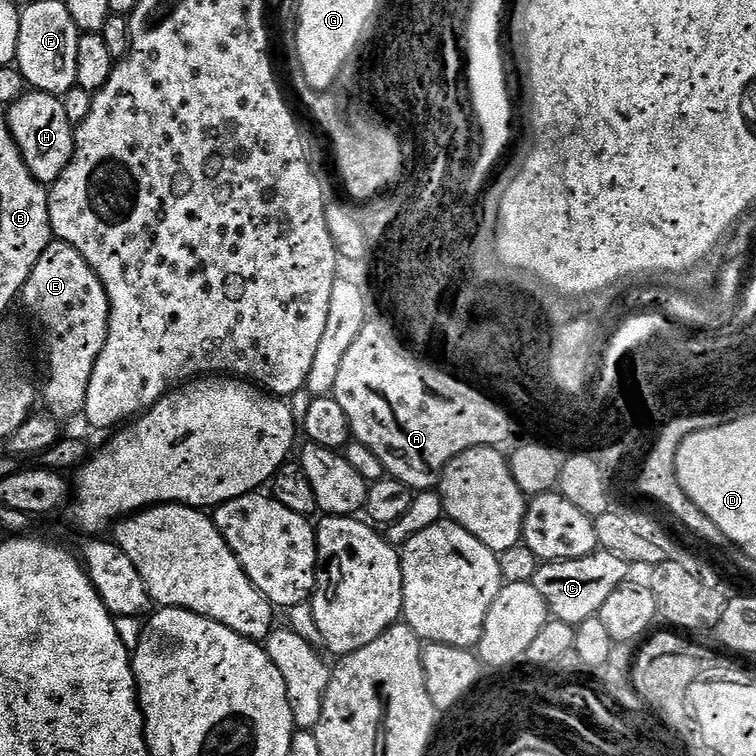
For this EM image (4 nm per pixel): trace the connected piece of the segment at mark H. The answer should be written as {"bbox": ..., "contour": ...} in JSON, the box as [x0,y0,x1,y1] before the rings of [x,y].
{"bbox":[7,90,76,186],"contour":[[[28,90],[22,98],[18,98],[18,102],[10,105],[7,114],[8,128],[24,155],[30,174],[34,174],[39,184],[51,186],[62,174],[62,170],[66,170],[76,145],[74,126],[70,118],[66,118],[63,99],[51,96],[48,92]]]}

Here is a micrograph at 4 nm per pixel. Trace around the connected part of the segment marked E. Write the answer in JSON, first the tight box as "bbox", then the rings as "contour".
{"bbox":[22,239,110,422],"contour":[[[53,239],[46,250],[42,250],[38,266],[34,266],[30,278],[24,283],[22,304],[23,300],[29,314],[40,323],[44,331],[44,348],[48,351],[48,381],[42,384],[43,407],[62,422],[67,422],[71,416],[79,417],[84,410],[90,374],[94,374],[94,362],[98,362],[98,354],[102,354],[108,337],[110,302],[106,298],[106,290],[98,274],[94,274],[90,262],[86,262],[86,258],[82,258],[74,246]]]}

